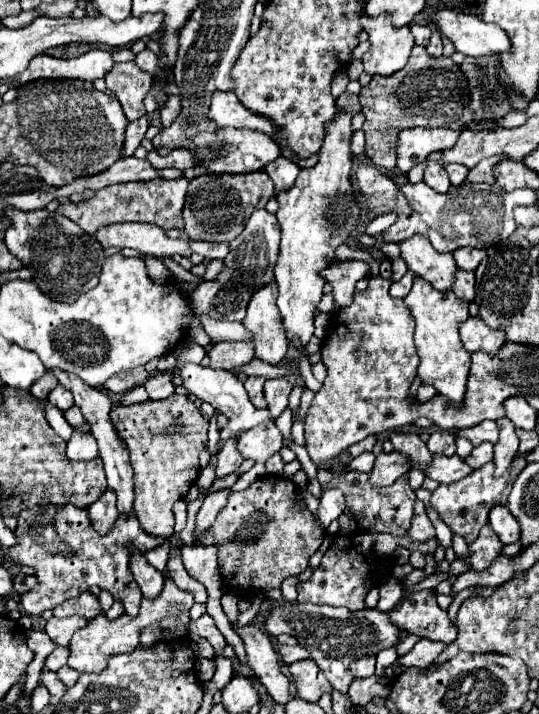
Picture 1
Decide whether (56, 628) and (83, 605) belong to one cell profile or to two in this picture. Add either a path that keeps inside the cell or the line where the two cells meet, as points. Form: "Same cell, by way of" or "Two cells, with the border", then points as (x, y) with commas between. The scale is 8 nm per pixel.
Two cells, with the border (53, 617), (65, 618), (78, 615), (86, 617), (86, 620), (88, 622)

